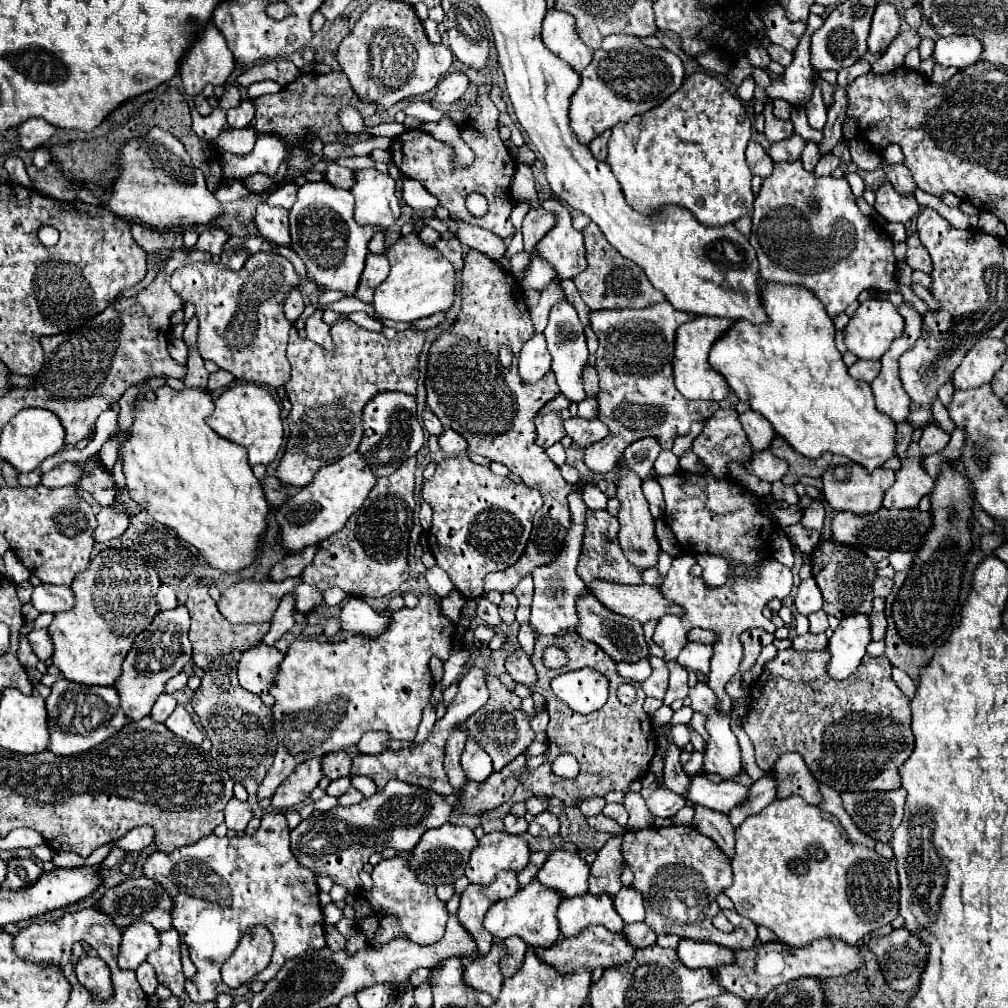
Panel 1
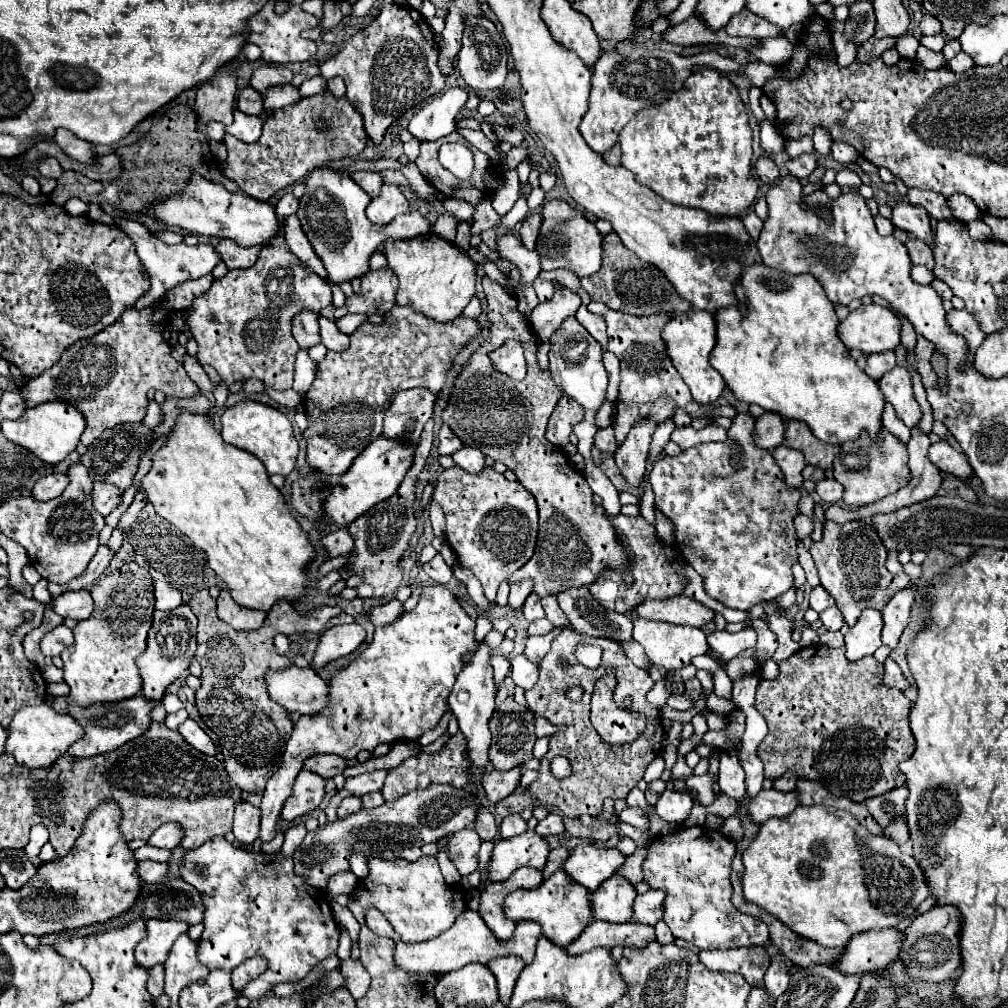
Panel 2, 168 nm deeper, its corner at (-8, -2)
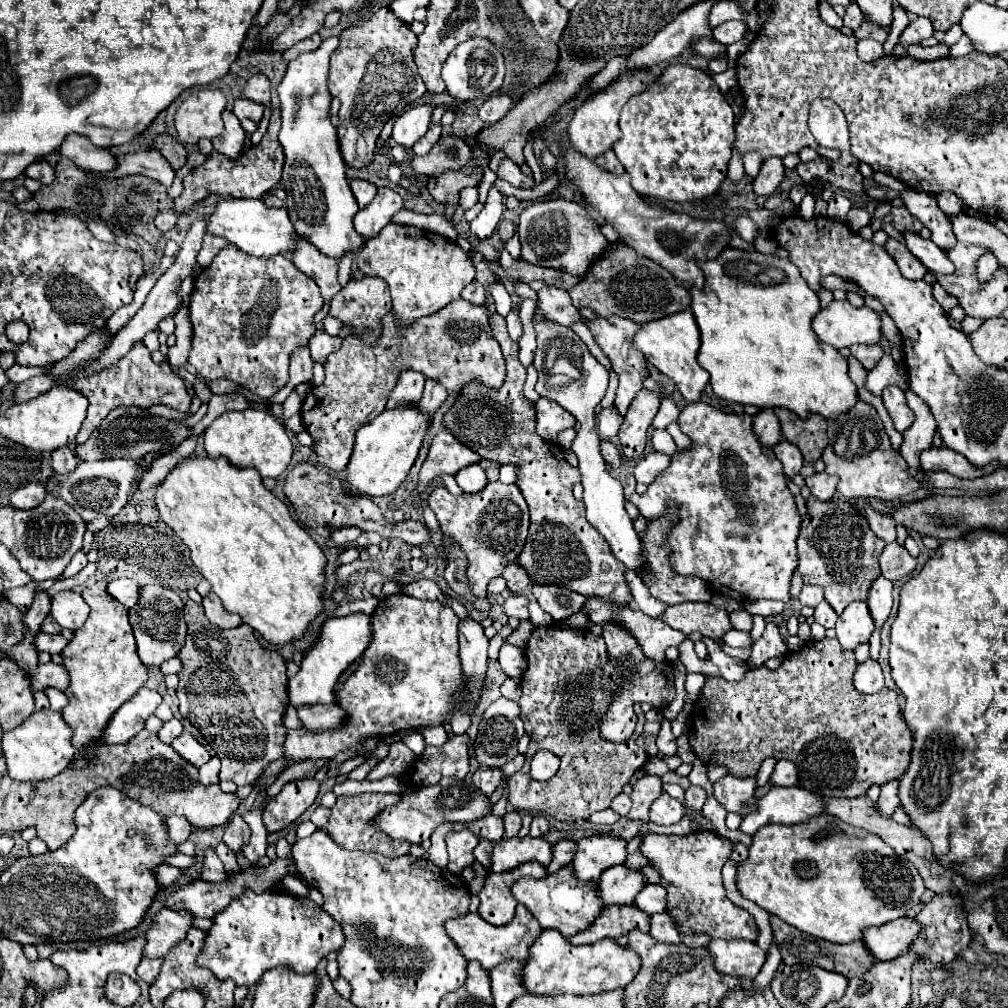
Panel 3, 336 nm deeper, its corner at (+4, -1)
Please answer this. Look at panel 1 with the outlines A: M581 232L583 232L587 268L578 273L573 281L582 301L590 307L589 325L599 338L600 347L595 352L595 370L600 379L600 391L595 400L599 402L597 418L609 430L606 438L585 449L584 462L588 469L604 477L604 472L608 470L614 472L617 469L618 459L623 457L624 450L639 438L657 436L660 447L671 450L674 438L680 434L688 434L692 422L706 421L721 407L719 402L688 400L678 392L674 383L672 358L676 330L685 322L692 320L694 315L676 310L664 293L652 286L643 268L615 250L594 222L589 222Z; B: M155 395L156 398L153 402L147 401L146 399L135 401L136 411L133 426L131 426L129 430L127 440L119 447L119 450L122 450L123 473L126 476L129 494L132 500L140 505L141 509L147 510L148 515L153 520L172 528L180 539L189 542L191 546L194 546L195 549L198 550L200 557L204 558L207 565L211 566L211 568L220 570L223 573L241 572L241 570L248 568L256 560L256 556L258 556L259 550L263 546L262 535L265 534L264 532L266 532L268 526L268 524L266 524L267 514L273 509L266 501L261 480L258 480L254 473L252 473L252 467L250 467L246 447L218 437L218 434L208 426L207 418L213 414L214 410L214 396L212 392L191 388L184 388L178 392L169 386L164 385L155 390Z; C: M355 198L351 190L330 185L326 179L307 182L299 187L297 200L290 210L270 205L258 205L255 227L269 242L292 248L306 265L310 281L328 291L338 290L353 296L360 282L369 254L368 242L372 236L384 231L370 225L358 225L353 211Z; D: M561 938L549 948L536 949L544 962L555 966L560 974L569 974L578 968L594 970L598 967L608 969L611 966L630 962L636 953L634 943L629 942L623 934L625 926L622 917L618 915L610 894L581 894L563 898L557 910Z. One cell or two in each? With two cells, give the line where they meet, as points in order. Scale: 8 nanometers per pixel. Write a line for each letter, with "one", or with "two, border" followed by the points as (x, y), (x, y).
A: two, border (667, 299), (638, 309), (605, 308), (590, 311)
B: one
C: two, border (289, 210), (288, 228), (291, 247)
D: two, border (622, 932), (611, 931), (604, 925), (593, 924), (587, 925), (576, 934), (561, 937)

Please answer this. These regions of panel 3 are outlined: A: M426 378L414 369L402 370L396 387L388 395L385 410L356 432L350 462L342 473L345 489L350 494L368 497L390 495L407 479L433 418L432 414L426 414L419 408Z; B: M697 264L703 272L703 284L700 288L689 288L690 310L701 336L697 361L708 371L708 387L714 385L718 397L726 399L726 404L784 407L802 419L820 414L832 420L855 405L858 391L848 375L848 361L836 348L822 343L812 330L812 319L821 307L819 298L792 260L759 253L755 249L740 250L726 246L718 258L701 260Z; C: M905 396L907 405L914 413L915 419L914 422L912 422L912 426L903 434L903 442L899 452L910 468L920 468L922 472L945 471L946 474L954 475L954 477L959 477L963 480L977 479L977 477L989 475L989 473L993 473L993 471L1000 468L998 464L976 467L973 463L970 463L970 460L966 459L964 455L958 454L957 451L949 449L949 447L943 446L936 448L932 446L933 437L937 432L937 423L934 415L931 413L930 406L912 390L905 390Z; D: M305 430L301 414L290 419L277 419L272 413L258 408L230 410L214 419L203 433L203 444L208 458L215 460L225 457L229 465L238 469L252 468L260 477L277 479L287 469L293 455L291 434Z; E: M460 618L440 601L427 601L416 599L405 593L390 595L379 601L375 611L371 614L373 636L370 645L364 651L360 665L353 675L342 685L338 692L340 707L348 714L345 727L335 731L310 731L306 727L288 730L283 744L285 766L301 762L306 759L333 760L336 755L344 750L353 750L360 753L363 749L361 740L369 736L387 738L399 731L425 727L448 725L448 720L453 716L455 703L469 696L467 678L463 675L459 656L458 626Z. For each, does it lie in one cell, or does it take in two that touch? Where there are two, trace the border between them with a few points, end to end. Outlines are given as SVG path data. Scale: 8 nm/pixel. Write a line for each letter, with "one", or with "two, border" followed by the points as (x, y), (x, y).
A: two, border (418, 404), (403, 403), (385, 409)
B: one
C: two, border (933, 446), (926, 448), (919, 455), (920, 467)
D: one
E: one

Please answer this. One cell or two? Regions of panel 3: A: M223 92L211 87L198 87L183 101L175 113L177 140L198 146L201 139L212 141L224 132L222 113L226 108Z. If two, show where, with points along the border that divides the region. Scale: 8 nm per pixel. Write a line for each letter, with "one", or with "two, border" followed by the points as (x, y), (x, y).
A: one

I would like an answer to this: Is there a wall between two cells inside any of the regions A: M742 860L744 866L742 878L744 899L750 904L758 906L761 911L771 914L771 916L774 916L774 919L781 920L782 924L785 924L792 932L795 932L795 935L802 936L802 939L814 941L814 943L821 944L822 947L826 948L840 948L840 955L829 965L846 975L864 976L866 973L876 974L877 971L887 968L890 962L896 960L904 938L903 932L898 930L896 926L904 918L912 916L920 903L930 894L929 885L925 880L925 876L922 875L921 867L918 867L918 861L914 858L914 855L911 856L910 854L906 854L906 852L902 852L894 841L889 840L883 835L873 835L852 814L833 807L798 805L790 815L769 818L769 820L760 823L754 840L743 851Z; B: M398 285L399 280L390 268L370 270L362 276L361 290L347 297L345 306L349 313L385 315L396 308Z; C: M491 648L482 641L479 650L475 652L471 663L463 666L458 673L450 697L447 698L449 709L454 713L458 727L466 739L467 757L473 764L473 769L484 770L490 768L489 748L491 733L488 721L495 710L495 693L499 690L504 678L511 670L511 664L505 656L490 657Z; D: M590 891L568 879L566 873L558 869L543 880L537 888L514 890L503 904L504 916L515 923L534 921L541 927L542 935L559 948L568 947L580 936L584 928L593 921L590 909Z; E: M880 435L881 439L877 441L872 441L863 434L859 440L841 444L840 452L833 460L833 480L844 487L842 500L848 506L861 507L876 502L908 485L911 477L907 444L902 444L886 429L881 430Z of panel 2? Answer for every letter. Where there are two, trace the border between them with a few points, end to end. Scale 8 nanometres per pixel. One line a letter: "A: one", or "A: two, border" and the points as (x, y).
A: two, border (895, 927), (870, 929), (854, 934), (842, 949)
B: one
C: two, border (491, 658), (489, 666), (492, 670), (492, 681), (496, 691)
D: one
E: one

